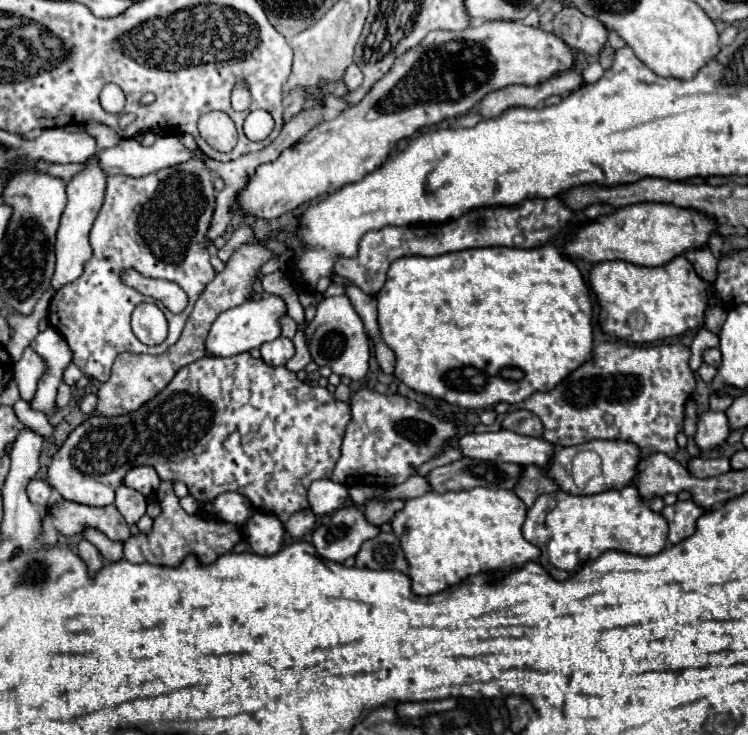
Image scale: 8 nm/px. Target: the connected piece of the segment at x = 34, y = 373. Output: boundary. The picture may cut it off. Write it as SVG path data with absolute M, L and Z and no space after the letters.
M27 348L21 356L21 360L15 362L15 368L13 368L13 380L17 382L19 394L23 400L29 402L33 398L33 394L37 390L37 380L41 378L43 372L45 372L43 360L31 348Z

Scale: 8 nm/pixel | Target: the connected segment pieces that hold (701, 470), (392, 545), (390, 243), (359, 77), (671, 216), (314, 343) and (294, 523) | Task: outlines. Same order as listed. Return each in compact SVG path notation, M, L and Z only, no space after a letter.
M691 458L687 462L687 468L689 468L689 474L697 476L697 478L711 478L711 476L719 476L719 474L731 470L727 458L713 458L713 460Z
M381 532L375 538L367 540L355 556L355 566L371 568L371 570L389 568L389 570L407 572L407 564L399 540L391 532Z
M527 198L517 206L487 206L473 208L463 216L437 222L437 224L411 224L411 226L385 226L367 232L359 242L359 252L353 258L337 258L335 274L347 278L359 286L365 294L375 296L383 284L391 262L405 256L441 256L447 252L483 248L483 246L513 246L513 248L535 248L551 240L563 224L571 220L573 212L555 198Z
M351 64L347 70L345 70L345 76L343 76L343 82L347 86L347 90L357 90L363 82L363 72L359 70L357 64Z
M631 204L583 224L575 232L573 240L563 246L563 254L591 264L629 260L631 264L641 266L661 266L689 248L699 248L701 244L707 246L707 238L713 232L717 232L717 222L709 220L709 216L701 216L701 212L685 212L683 208L673 208L673 204Z
M347 296L325 298L317 306L317 314L309 322L305 336L307 336L309 352L311 352L315 364L329 366L333 370L333 374L347 376L349 380L363 380L365 378L365 374L369 370L369 356L371 356L369 338L367 338L363 320L355 312L355 308Z
M301 510L301 512L295 512L285 522L285 532L293 538L301 538L303 534L311 532L313 526L315 526L315 514L311 510Z

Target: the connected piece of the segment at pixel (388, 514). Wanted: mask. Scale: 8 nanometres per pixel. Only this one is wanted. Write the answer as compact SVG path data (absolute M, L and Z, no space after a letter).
M371 500L371 502L365 506L363 514L365 514L365 518L367 518L369 524L381 526L381 524L389 522L389 520L393 518L393 514L403 508L403 504L405 504L403 500L391 500L391 502L385 502L385 500Z

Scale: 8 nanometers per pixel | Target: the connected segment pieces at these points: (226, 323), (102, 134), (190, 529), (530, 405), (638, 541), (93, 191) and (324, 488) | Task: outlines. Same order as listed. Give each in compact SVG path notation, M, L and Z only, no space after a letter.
M267 294L261 300L247 300L241 306L229 308L219 314L207 338L207 350L215 356L233 356L259 348L263 342L271 342L281 336L281 318L287 314L287 304L281 296Z
M87 124L85 128L87 128L87 132L91 136L97 138L97 148L99 150L117 146L121 142L121 136L117 136L117 132L113 132L109 126L103 126L103 124Z
M161 490L159 496L161 514L153 522L153 530L149 534L131 536L123 544L123 558L129 562L147 562L155 566L169 566L177 568L189 554L193 554L199 564L213 564L219 556L231 552L231 548L243 538L241 528L227 522L217 522L203 516L189 516L179 504L179 498L171 490Z
M611 340L611 342L603 342L603 344L597 344L593 348L595 352L595 358L585 362L581 368L577 368L575 372L571 372L561 384L557 384L551 392L535 392L529 400L523 402L523 408L537 414L545 426L545 434L543 438L551 444L557 444L557 446L575 446L575 444L583 444L583 442L589 442L589 440L595 440L595 438L601 438L601 440L627 440L627 442L633 442L639 450L641 450L641 456L647 458L649 454L653 452L663 452L667 456L675 456L677 454L677 442L675 442L675 436L677 432L681 432L683 428L683 408L685 408L685 402L691 398L693 390L695 390L695 378L693 378L693 372L689 370L689 358L691 358L691 350L683 344L657 344L657 346L631 346L631 344L625 344L621 340Z
M633 484L591 496L571 496L559 490L553 494L541 494L527 510L523 536L539 546L539 564L555 580L567 580L577 574L585 562L595 560L607 550L623 550L639 556L661 552L667 542L667 522L639 498Z
M89 158L85 170L81 170L77 176L73 176L73 180L67 184L67 206L61 216L61 226L57 230L57 242L55 242L57 264L55 264L55 274L51 278L53 290L59 290L65 284L77 280L83 274L87 260L93 256L93 250L89 244L89 232L91 232L91 226L103 204L105 180L107 180L107 176L101 172L95 158Z
M315 480L307 492L309 508L321 516L339 510L347 500L347 488L333 480Z

